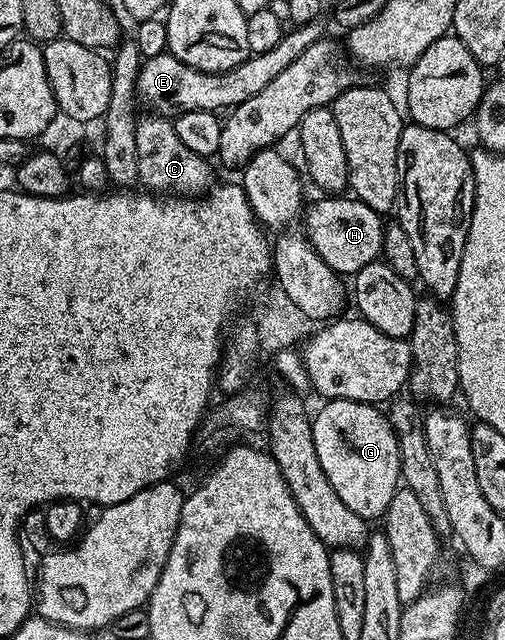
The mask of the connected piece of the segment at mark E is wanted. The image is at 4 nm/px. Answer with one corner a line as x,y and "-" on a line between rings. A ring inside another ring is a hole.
320,21
302,26
293,26
285,32
279,42
273,48
259,52
250,53
243,64
239,64
230,70
224,70
216,74
215,72
203,72
183,64
168,52
146,58
142,61
139,69
136,85
136,95
150,106
152,113
157,116
176,116
183,112
203,112
212,110
214,112
229,112
234,107
243,104
245,100
256,96
260,91
275,79
283,69
290,67
292,63
303,52
310,48
311,44
323,38

